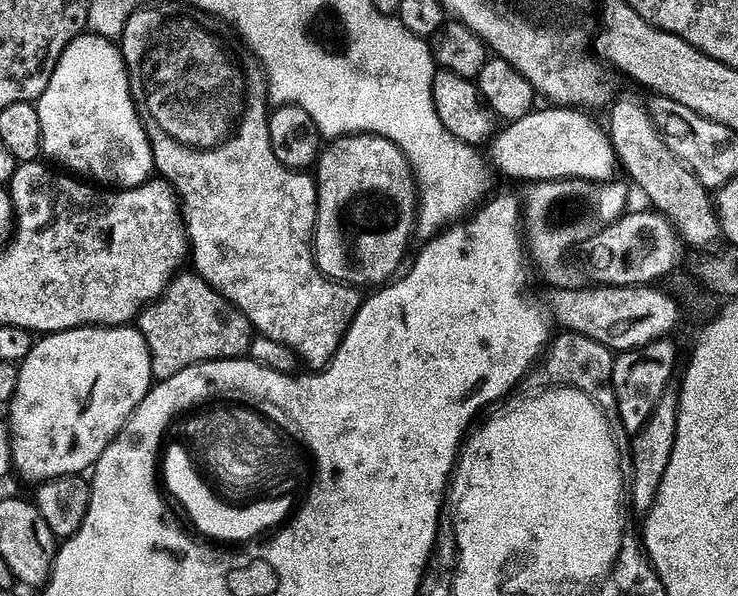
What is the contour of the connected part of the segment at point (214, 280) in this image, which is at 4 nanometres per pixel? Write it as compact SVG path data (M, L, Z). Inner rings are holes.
M190 2L151 4L137 8L130 14L130 18L124 23L123 32L118 37L118 47L124 56L124 64L128 67L129 77L134 81L135 91L142 101L142 112L146 117L148 140L152 144L152 162L155 171L175 186L182 199L182 215L185 219L190 243L190 260L196 263L194 271L211 288L215 288L217 292L223 294L235 308L241 311L263 339L286 345L303 363L305 360L312 367L309 369L319 370L327 365L336 353L336 349L339 348L344 331L348 328L349 322L356 317L357 310L360 309L362 296L359 296L351 288L353 286L351 283L333 280L332 277L324 275L320 271L320 267L316 265L312 229L314 224L314 188L308 185L312 176L307 171L293 170L282 166L282 162L278 162L278 158L274 158L266 119L270 110L266 105L266 82L262 69L259 63L238 43L233 29L213 16L211 12L203 12L202 9L194 7ZM212 124L216 128L228 124L229 132L217 144L212 144Z

